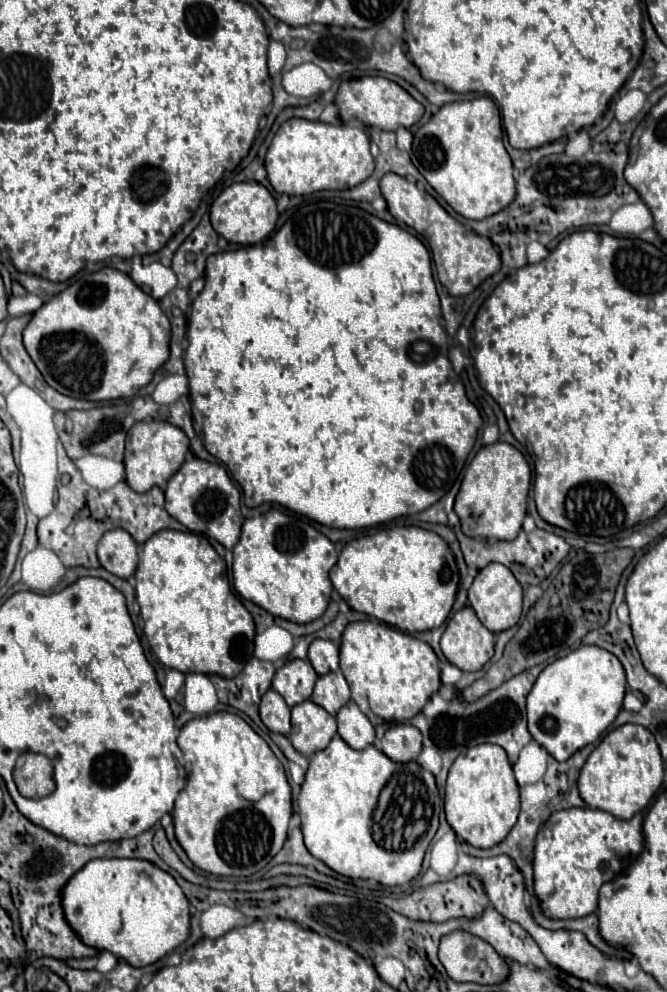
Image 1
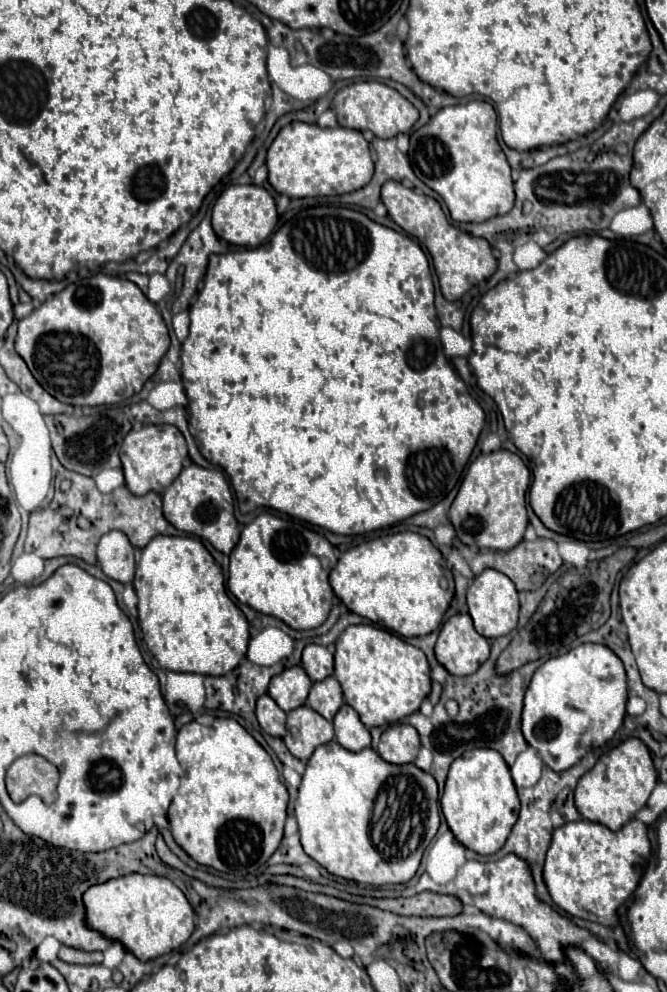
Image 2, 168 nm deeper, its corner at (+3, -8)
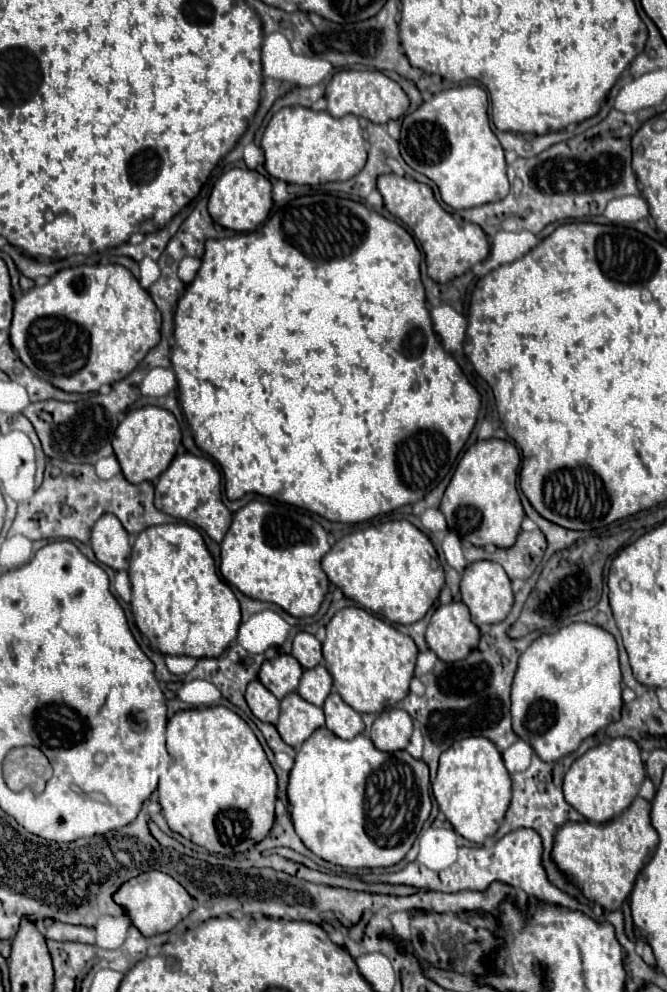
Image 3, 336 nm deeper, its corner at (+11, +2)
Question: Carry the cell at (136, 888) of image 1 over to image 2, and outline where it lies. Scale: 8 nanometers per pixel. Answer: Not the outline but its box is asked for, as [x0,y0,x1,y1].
[84,874,194,962]

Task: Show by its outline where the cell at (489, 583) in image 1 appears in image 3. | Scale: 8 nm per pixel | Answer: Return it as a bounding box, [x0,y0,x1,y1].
[460,560,514,626]

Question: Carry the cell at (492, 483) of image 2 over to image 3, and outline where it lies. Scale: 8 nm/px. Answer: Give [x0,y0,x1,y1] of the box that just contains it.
[440,438,524,548]

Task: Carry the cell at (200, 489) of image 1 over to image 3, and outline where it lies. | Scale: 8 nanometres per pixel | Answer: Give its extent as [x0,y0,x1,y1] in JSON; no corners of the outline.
[154,452,232,542]

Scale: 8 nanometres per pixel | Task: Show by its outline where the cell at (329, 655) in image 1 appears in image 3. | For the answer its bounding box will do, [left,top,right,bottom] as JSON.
[292,632,322,668]

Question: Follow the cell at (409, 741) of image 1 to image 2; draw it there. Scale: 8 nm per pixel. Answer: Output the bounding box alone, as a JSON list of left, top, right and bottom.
[378,724,420,764]

